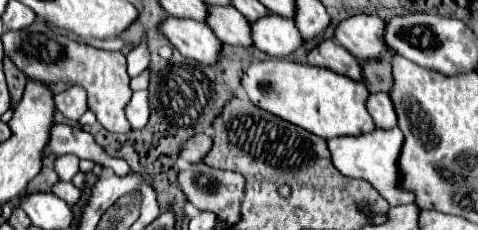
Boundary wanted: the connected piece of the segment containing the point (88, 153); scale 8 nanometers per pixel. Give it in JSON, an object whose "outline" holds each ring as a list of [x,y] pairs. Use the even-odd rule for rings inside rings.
{"outline":[[[55,124],[51,130],[49,150],[57,156],[73,154],[79,160],[91,160],[101,168],[111,168],[117,176],[127,176],[131,172],[129,164],[119,158],[111,158],[103,148],[93,140],[93,136],[81,128],[69,128],[65,124]]]}

